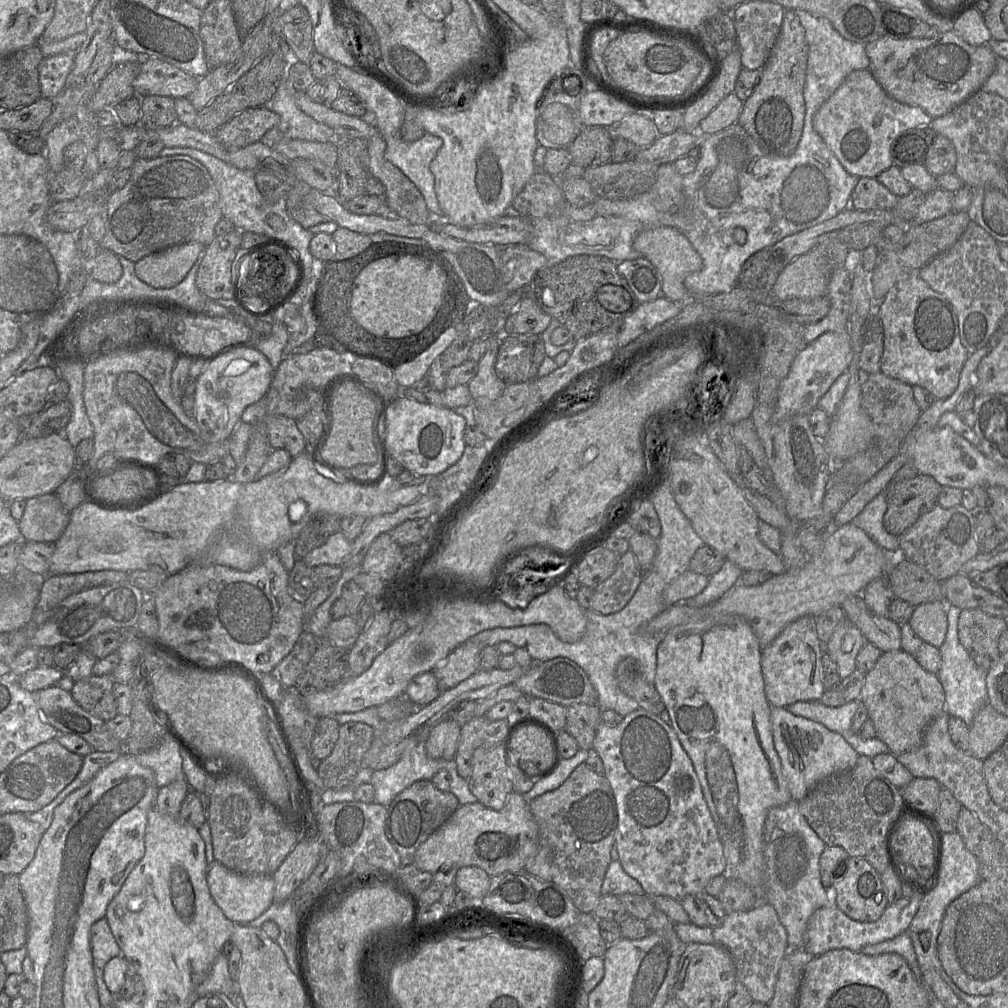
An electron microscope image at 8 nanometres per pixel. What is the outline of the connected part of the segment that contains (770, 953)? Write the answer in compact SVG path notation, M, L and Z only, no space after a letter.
M765 902L749 911L732 912L723 923L713 928L715 943L728 950L736 967L736 978L749 991L753 1001L769 1004L782 961L789 951L787 931L775 908Z

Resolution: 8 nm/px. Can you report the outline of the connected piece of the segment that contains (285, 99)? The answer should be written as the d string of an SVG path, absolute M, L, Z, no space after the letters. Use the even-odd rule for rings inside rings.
M284 77L274 95L264 105L279 116L279 122L265 133L261 141L269 146L293 139L334 142L336 132L305 114L296 103L296 93Z

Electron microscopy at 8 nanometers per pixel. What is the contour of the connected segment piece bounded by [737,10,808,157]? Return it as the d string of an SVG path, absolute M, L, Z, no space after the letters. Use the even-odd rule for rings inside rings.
M786 10L779 36L769 54L766 64L761 69L759 83L752 95L743 102L743 108L737 123L753 137L759 147L768 155L787 157L795 151L803 131L805 117L804 84L808 59L808 44L805 29L793 10Z

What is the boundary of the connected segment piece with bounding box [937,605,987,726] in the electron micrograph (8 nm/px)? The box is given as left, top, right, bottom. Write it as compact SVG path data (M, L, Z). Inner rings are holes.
M947 606L948 629L945 640L939 647L942 662L937 676L945 692L944 712L949 716L960 718L970 726L975 715L987 703L987 673L975 663L959 641L958 620L961 611L962 609L957 606Z

